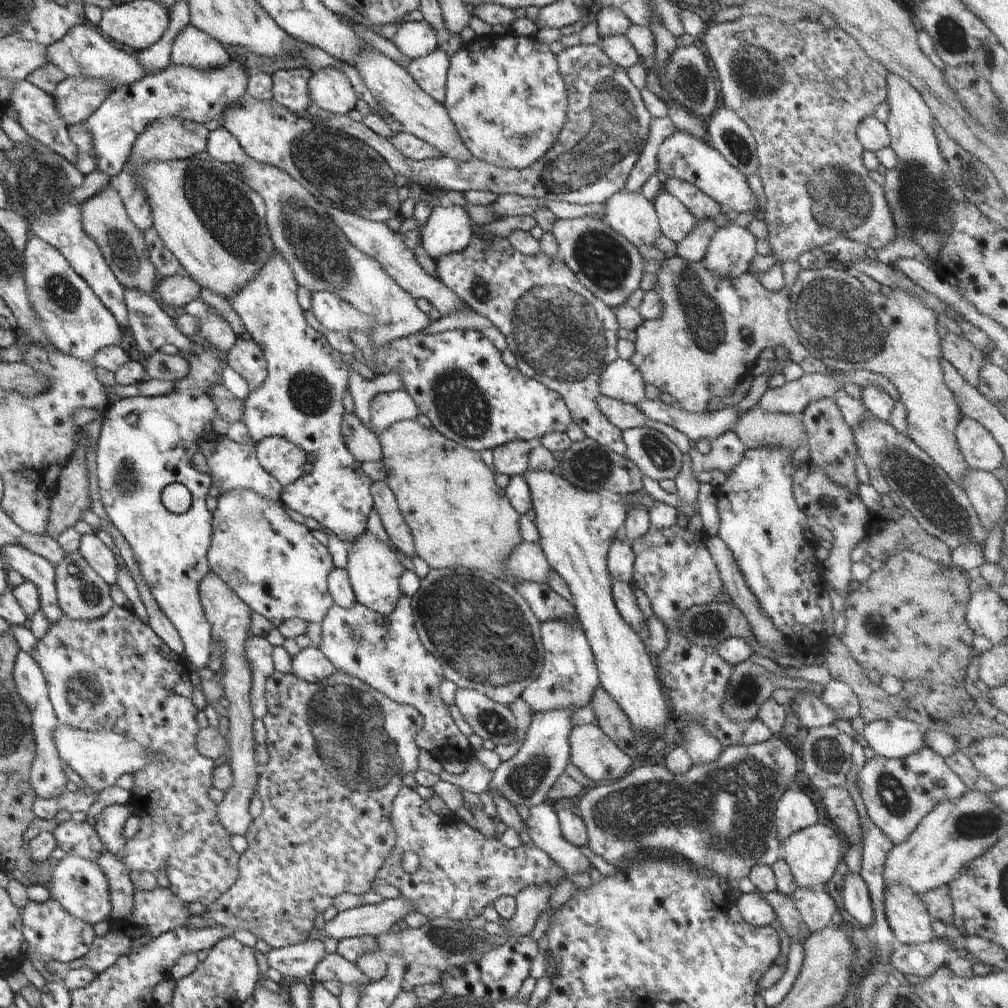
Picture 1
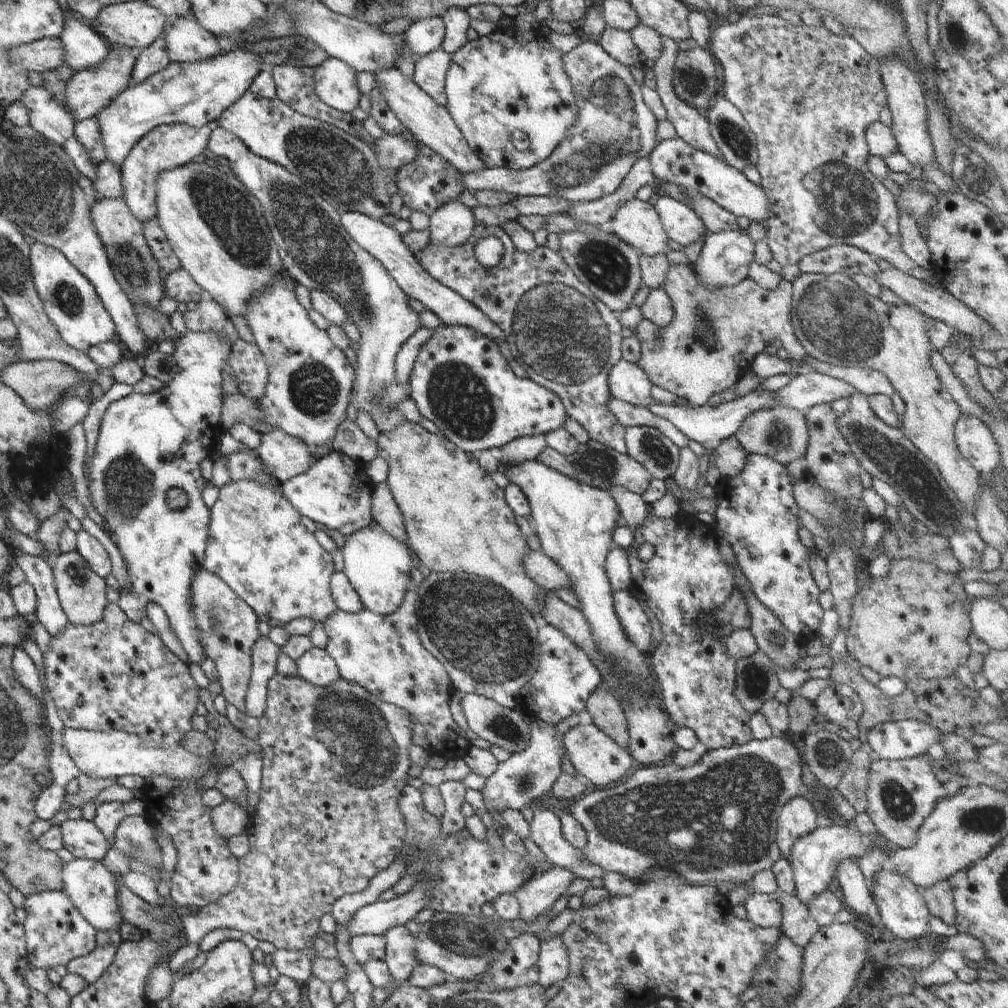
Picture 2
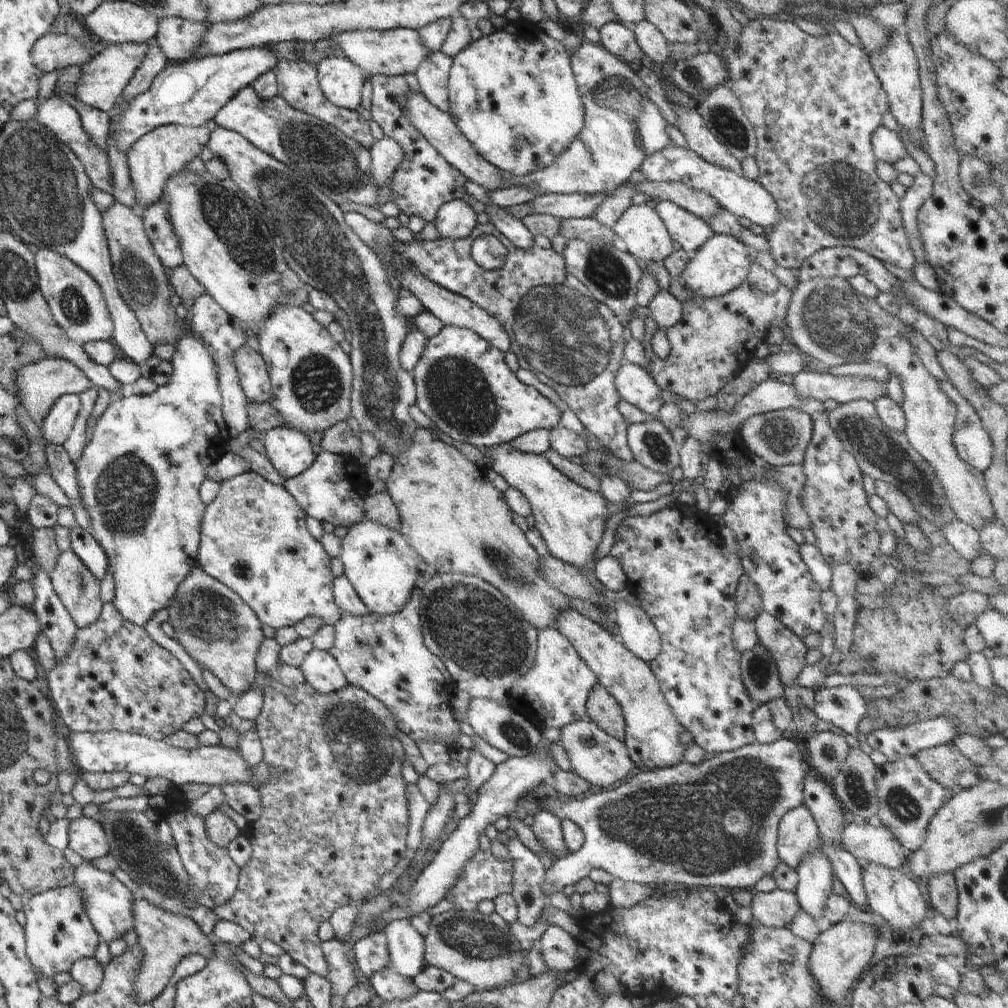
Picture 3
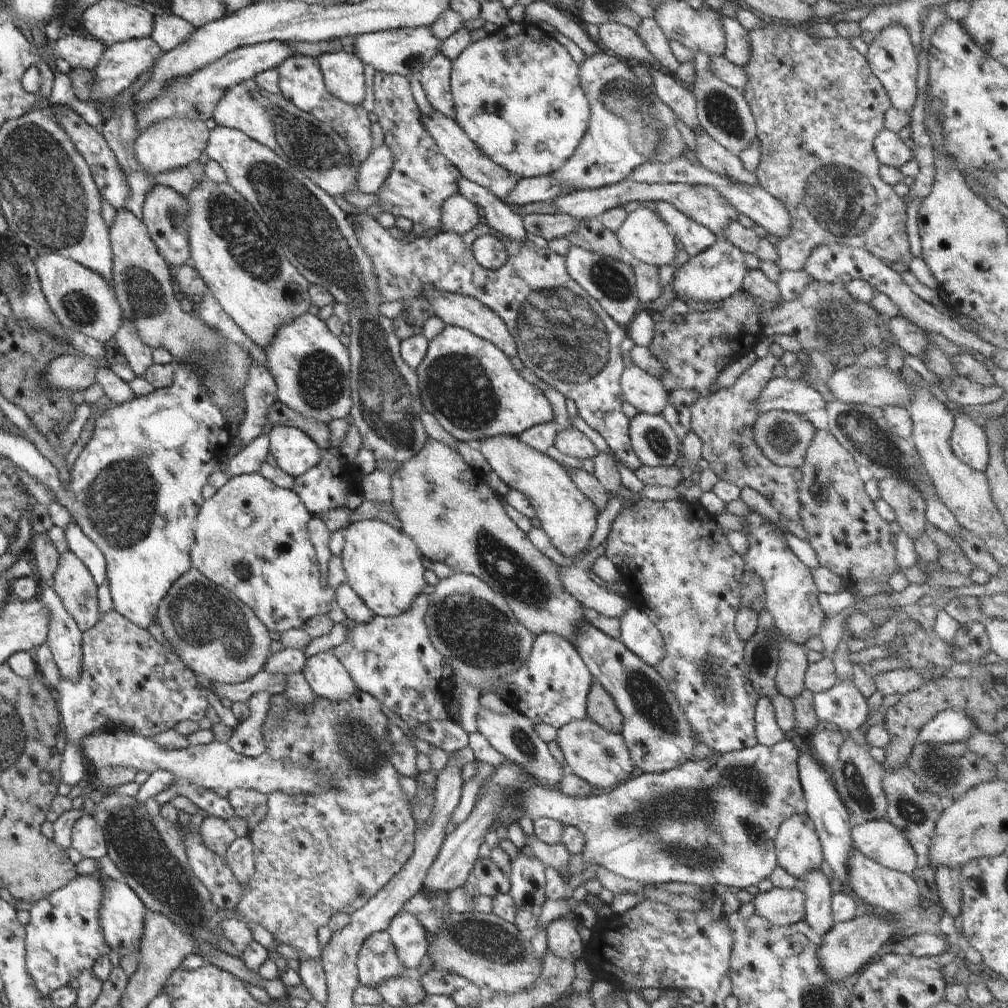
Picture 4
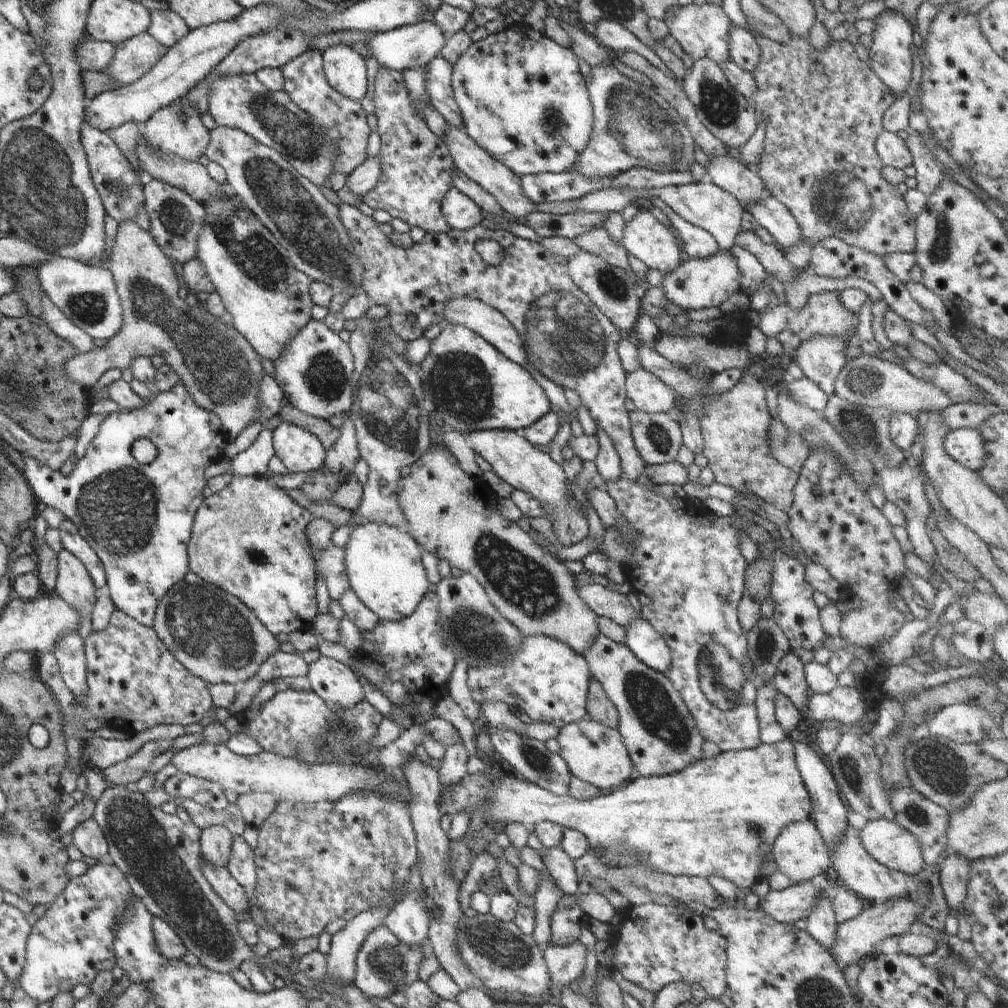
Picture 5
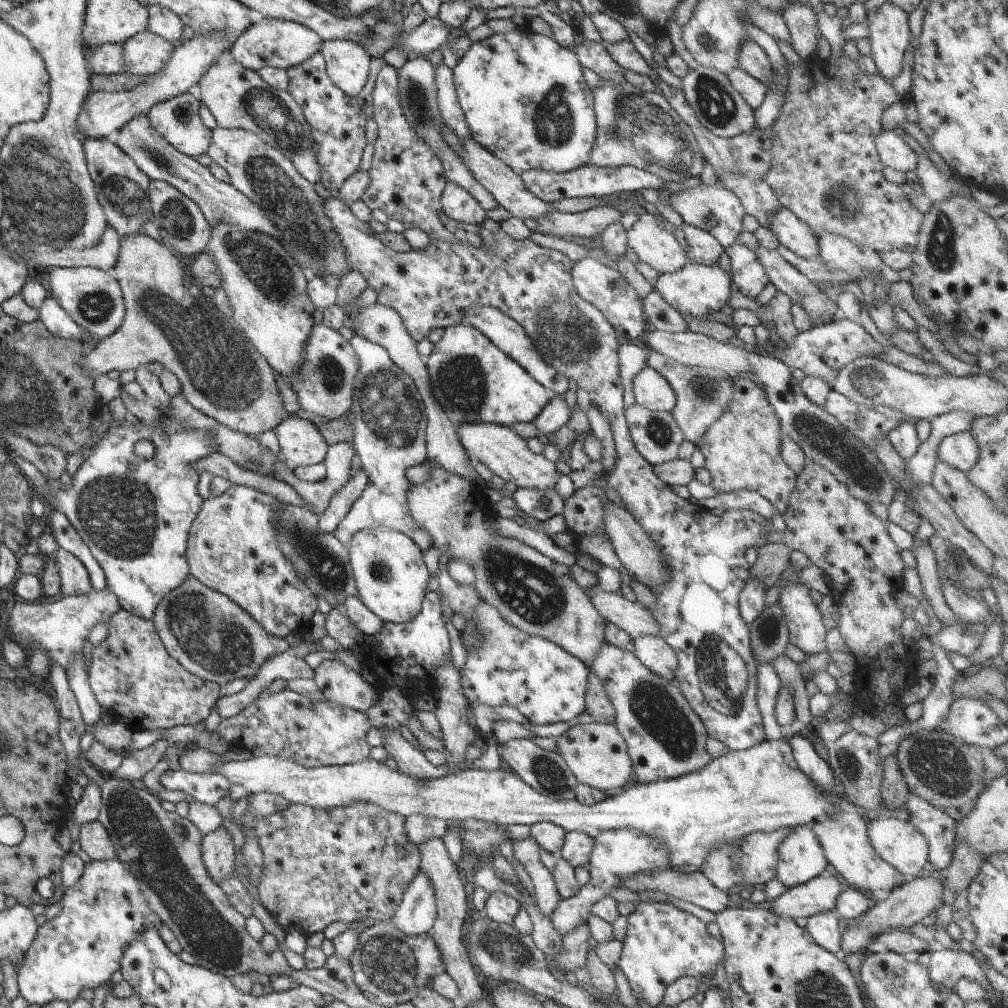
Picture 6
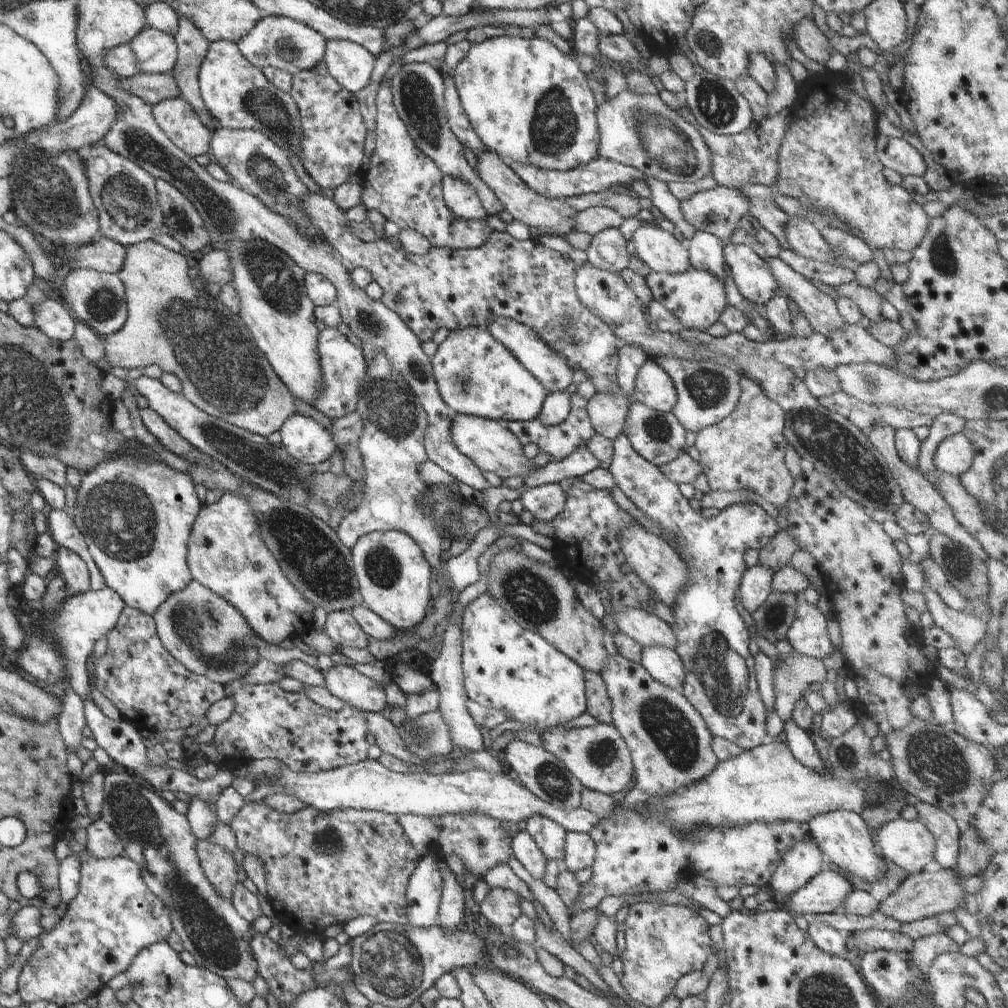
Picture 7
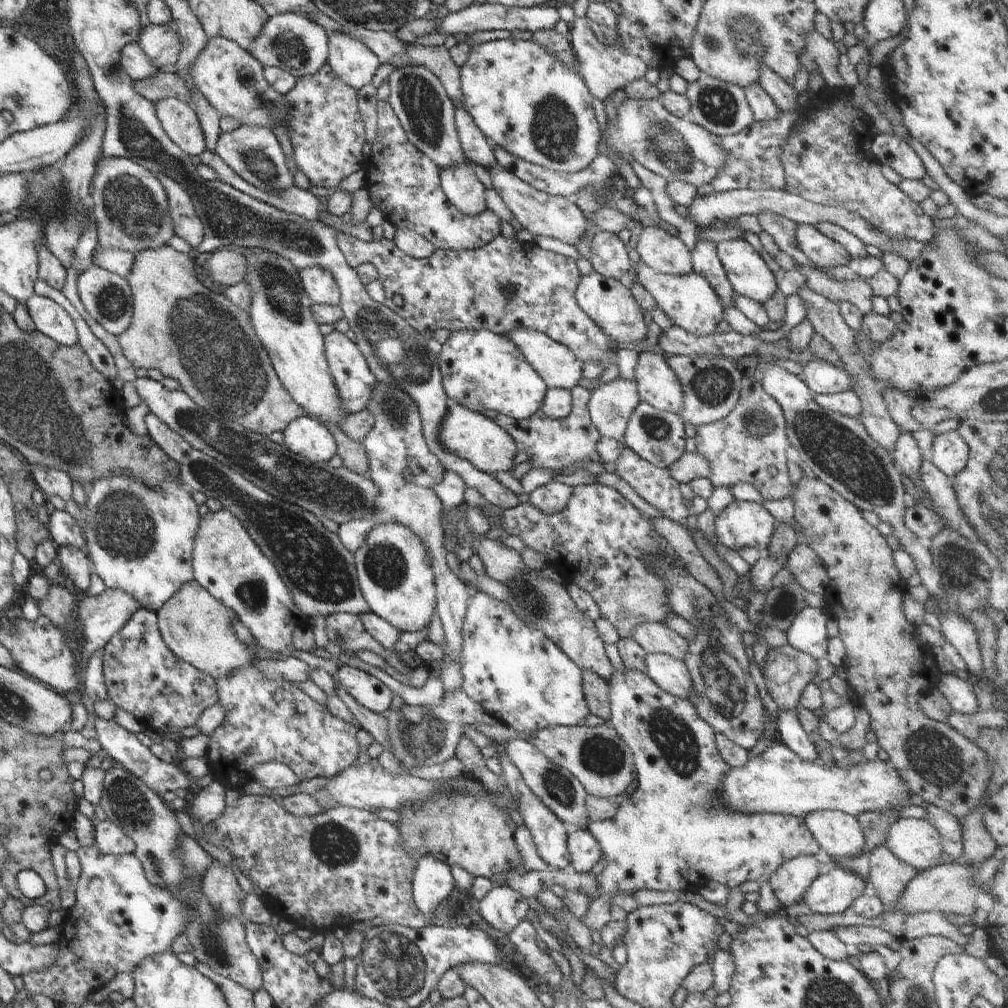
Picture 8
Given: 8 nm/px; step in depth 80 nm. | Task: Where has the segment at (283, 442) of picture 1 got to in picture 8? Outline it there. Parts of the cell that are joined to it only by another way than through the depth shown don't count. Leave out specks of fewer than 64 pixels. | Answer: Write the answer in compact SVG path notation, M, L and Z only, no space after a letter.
M304 416L288 422L283 431L284 446L313 463L328 462L337 454L332 434L316 419Z

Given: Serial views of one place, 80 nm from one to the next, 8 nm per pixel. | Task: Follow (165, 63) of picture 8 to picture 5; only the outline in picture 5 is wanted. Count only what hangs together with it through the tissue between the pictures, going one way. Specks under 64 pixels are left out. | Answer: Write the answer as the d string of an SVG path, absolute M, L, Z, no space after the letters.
M142 33L116 45L110 73L123 86L142 78L167 52L150 33Z

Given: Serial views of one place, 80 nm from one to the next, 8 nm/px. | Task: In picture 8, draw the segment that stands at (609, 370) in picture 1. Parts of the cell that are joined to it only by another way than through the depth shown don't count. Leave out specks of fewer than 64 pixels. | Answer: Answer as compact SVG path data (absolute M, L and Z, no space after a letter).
M657 348L640 350L634 381L642 402L678 415L682 410L684 392L665 358Z

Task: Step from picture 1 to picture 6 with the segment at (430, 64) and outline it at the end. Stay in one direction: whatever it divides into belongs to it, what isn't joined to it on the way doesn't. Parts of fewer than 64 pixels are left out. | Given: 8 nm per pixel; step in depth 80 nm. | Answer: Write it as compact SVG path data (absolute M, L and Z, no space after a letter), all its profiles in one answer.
M444 64L434 68L437 103L445 126L452 128L454 134L460 139L470 139L471 132L456 96L453 71Z

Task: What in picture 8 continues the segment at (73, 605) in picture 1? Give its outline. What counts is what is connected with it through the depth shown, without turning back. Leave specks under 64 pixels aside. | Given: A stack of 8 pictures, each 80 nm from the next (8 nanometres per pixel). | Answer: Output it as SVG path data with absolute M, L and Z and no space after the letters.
M60 546L57 548L57 558L63 575L68 575L76 587L88 594L92 583L92 566L86 554L72 546Z

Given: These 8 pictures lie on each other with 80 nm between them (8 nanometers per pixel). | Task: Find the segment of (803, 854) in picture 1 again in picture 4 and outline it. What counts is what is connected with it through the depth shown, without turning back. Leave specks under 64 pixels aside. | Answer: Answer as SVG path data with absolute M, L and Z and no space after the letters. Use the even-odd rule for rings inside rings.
M886 819L866 821L851 828L854 848L886 868L912 875L921 865L908 839ZM810 871L800 879L799 888L805 896L805 920L808 926L821 938L834 926L831 913L832 888L826 875Z

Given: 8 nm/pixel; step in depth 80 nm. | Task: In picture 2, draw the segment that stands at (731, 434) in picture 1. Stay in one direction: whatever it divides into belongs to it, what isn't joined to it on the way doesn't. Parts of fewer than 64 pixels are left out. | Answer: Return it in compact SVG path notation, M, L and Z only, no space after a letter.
M731 436L723 440L716 450L712 451L714 467L718 469L722 477L734 478L745 467L748 453L743 446Z

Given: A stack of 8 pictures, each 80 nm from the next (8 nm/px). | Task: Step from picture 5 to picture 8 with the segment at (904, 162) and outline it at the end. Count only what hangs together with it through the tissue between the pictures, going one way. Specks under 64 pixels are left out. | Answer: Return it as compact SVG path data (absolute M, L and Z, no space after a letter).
M874 133L871 152L880 165L892 168L902 179L922 181L927 174L918 154L893 133Z

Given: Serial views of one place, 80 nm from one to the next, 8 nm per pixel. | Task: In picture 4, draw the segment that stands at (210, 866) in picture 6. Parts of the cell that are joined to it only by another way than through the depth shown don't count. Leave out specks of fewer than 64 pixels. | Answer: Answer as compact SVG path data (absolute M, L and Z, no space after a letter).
M206 816L198 831L204 846L219 857L225 856L226 850L238 836L226 820L220 817Z

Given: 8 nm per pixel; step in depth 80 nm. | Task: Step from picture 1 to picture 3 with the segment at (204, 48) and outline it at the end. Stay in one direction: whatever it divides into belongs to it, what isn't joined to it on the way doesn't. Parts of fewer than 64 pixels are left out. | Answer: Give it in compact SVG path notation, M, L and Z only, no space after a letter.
M164 17L159 19L154 41L168 59L182 62L189 60L189 56L201 45L205 28L206 24L193 23L182 17Z

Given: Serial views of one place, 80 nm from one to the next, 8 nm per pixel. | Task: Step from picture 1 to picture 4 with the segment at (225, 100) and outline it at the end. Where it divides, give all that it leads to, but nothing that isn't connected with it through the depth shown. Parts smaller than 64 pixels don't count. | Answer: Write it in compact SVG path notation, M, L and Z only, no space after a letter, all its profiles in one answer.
M264 41L245 47L238 47L216 59L213 63L183 79L174 79L169 83L166 92L160 98L149 101L141 107L141 112L134 115L139 134L148 126L164 119L190 119L206 121L213 116L214 109L224 91L246 79L253 79L258 73L275 69L287 58L295 54L289 42Z

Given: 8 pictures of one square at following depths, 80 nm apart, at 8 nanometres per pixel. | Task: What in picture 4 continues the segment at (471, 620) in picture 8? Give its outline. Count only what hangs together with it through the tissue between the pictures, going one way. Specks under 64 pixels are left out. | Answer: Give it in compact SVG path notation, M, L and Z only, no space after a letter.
M542 633L535 637L527 662L517 671L494 681L489 692L499 694L534 725L546 722L559 729L569 722L588 718L587 694L594 680L576 646L561 636Z

